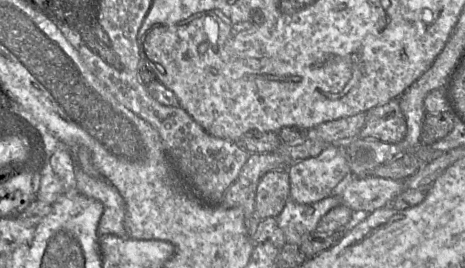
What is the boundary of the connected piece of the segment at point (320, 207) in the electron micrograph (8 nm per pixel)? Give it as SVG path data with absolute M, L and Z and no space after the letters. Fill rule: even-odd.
M336 193L309 204L301 204L289 198L281 213L276 217L286 243L299 243L305 234L317 227L326 213L341 203L341 198Z

